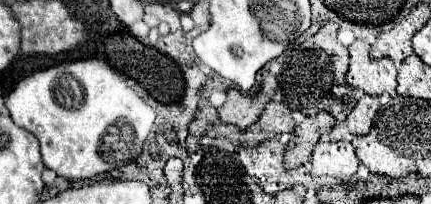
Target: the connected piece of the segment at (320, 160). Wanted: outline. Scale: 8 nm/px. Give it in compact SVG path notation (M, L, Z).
M326 138L316 144L310 162L312 176L334 176L342 182L348 182L360 164L350 142L330 142Z

